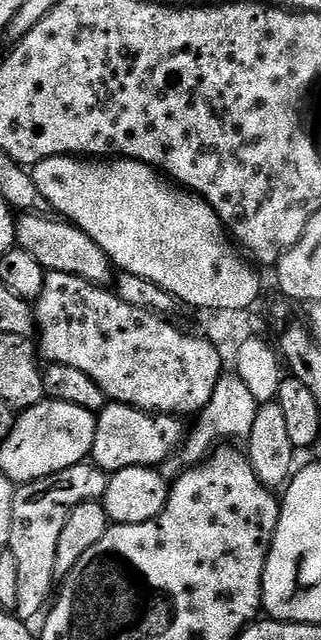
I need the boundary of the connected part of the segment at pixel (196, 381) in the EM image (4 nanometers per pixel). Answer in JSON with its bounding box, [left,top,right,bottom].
[34,273,224,416]

